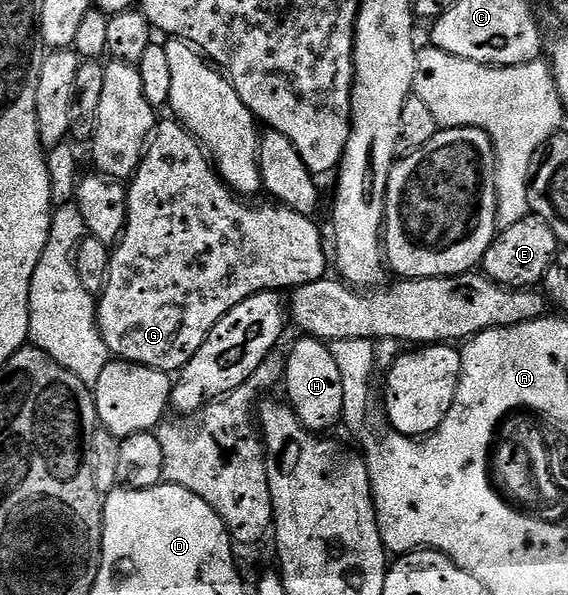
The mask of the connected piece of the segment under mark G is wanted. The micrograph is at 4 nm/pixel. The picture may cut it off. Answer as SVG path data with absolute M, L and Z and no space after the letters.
M161 120L153 129L147 145L144 146L144 157L127 182L128 218L123 237L116 242L111 250L112 258L108 268L108 282L105 283L104 290L98 295L96 303L96 322L109 354L113 358L154 367L163 373L176 375L190 363L190 359L194 359L198 347L202 347L202 343L206 343L206 335L210 335L210 331L214 331L218 319L222 319L227 313L234 311L234 307L238 307L238 303L250 299L250 295L255 293L291 291L306 283L314 283L318 279L329 276L330 253L329 250L328 253L324 250L325 234L324 237L320 234L319 227L312 222L313 218L309 214L287 209L285 205L279 203L252 205L256 203L249 203L247 200L241 199L232 192L231 187L226 185L219 173L216 172L216 167L212 164L204 146L179 121L167 120Z

